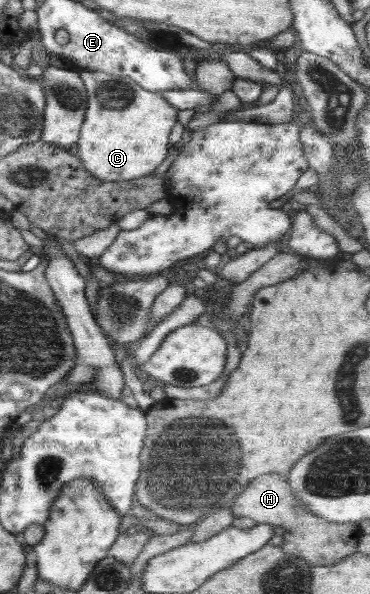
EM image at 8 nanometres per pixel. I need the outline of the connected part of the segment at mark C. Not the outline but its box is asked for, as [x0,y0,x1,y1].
[78,71,179,181]

